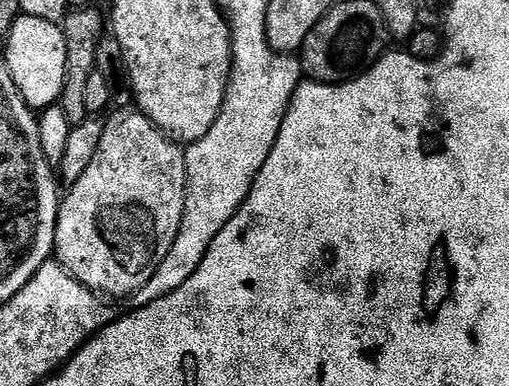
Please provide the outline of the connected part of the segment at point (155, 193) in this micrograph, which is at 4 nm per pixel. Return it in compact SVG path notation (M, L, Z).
M136 108L114 109L104 124L103 140L99 140L95 160L91 160L77 183L68 187L69 195L60 199L53 249L56 261L89 290L101 296L133 296L155 276L177 239L185 215L185 150L166 138L155 123Z

